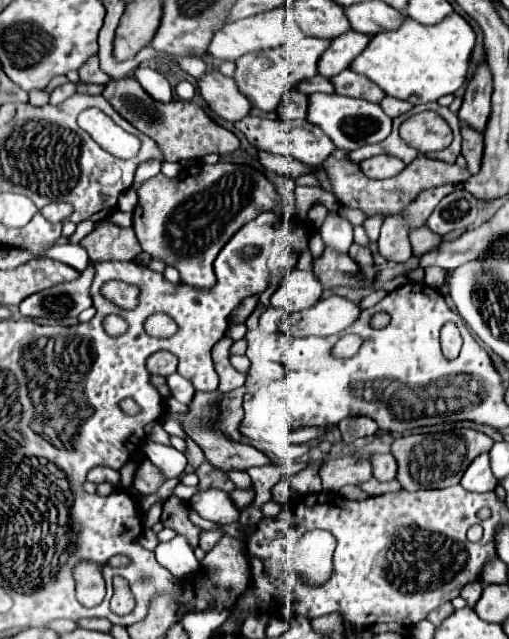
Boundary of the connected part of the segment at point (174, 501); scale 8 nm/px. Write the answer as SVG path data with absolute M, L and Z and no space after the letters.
M177 496L167 498L167 502L163 504L161 524L165 528L175 530L179 536L187 538L191 548L197 548L197 540L199 540L201 528L197 528L195 524L189 522L189 518L187 518L187 504L181 502L181 498L177 498Z

